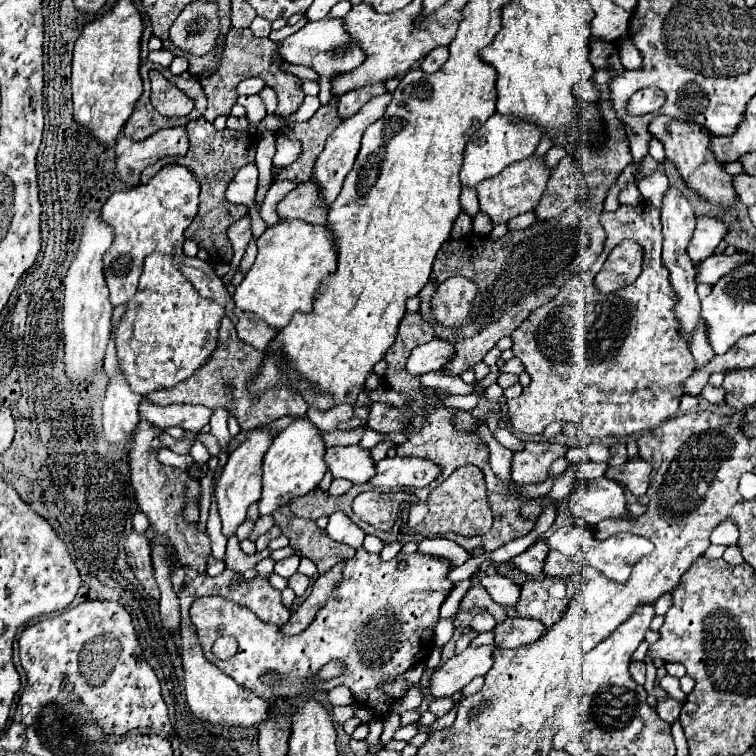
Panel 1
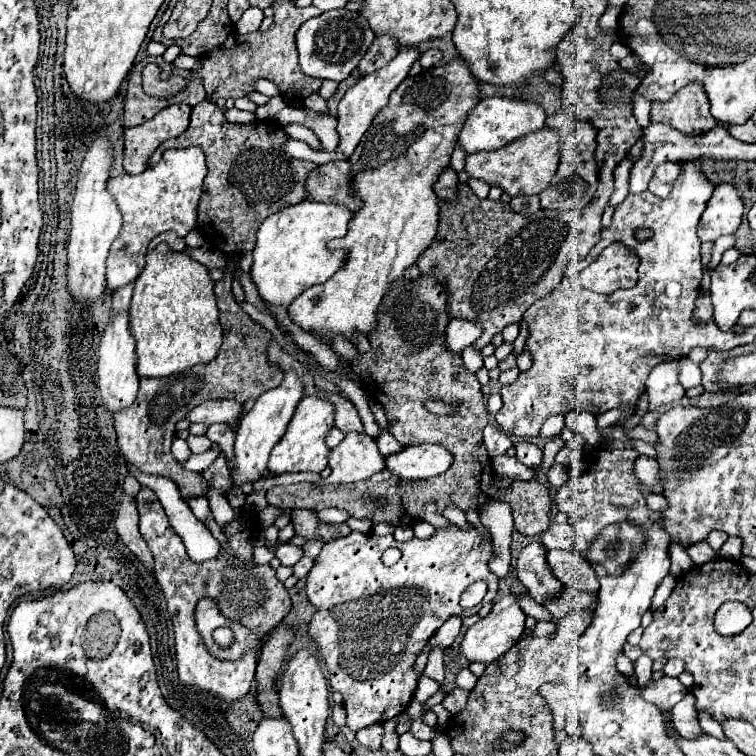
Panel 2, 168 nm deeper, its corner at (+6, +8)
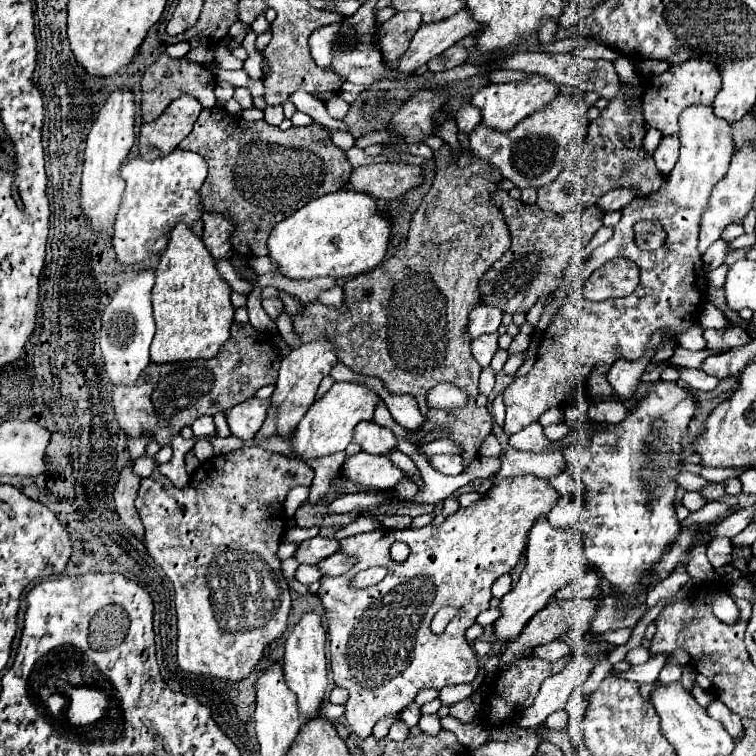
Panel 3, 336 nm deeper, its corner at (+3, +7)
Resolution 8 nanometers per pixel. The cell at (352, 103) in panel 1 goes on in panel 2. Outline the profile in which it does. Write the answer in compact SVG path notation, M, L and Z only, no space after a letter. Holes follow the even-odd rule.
M376 36L370 50L366 52L366 56L362 58L358 70L362 76L368 76L372 72L376 72L378 68L382 68L384 64L388 64L400 50L400 44L396 44L396 40L392 40L392 36Z

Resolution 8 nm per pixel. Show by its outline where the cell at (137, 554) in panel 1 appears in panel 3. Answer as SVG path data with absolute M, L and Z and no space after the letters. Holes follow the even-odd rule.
M131 463L121 471L121 477L117 481L117 487L115 487L115 509L119 513L119 519L121 523L137 537L137 539L143 539L143 525L141 525L141 519L135 511L135 497L137 497L137 489L139 489L139 477L131 473Z

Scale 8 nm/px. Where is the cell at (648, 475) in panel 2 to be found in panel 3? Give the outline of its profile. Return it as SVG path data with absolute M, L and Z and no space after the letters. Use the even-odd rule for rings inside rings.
M681 471L677 477L675 477L675 483L685 489L685 491L699 491L707 485L707 481L695 473L689 473L689 471Z

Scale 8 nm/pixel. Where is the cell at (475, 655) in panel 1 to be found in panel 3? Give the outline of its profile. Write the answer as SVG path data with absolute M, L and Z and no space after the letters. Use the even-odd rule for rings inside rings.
M541 517L529 533L527 565L521 573L521 579L513 587L513 591L501 599L501 605L499 605L501 617L493 623L493 637L497 637L501 643L515 641L519 637L521 629L527 625L527 621L549 603L549 599L555 595L555 591L559 587L563 587L567 581L579 577L587 569L591 569L591 565L587 565L587 557L583 557L579 531L555 529L549 525L549 521L545 517Z

